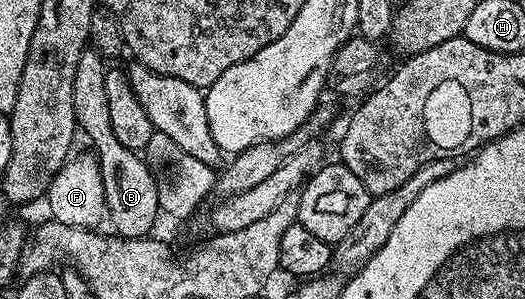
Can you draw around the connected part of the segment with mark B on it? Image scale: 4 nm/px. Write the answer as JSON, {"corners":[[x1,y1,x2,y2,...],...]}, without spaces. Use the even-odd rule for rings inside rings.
{"corners":[[88,46,81,54,81,59,77,62,77,69,73,80,73,110,76,127,80,129,93,142,94,155,99,162,100,174,103,178,104,198,106,199,106,215,108,223,112,224,112,231,123,239,137,240,148,237,156,222,157,216,161,214,159,189,154,174,143,160,140,153,129,150,122,146,110,125,109,98,106,97,107,64,105,58,100,55,95,48]]}

